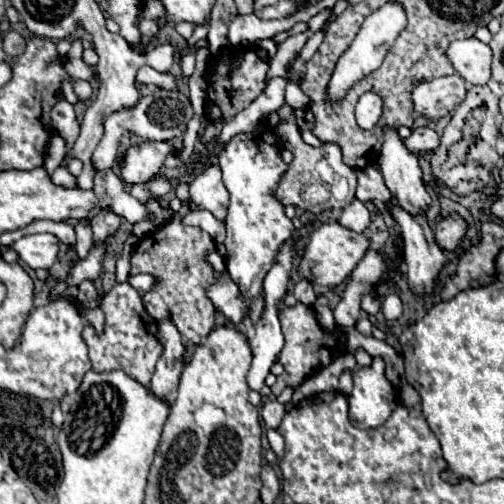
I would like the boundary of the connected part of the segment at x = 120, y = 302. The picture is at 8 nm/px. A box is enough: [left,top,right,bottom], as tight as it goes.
[84,282,160,386]

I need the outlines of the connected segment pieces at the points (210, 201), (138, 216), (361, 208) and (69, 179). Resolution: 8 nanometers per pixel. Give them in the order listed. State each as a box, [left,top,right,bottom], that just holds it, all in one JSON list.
[[190,166,230,220],[94,170,154,224],[338,200,370,232],[52,168,76,188]]

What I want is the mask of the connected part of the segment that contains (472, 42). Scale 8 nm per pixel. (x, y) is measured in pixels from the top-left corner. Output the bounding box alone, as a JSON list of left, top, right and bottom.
[448,38,492,84]

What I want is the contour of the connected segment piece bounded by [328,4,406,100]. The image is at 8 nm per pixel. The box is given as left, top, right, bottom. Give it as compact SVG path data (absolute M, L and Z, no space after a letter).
M384 4L384 8L378 8L372 16L368 16L368 20L364 20L360 32L356 34L354 42L340 56L340 60L336 64L336 70L328 84L330 100L338 100L340 96L344 96L344 92L348 92L348 88L352 88L352 84L356 84L356 80L364 78L368 72L374 72L382 64L388 48L392 46L392 42L396 40L396 36L400 34L400 30L404 26L406 26L406 16L404 16L404 10L400 8L400 4Z

